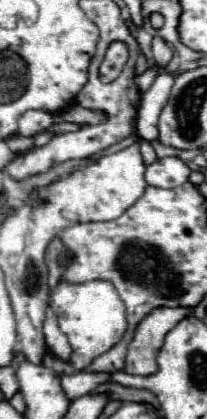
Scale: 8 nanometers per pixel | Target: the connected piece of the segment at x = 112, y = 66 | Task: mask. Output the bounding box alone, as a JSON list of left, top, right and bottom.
[101,41,127,83]

